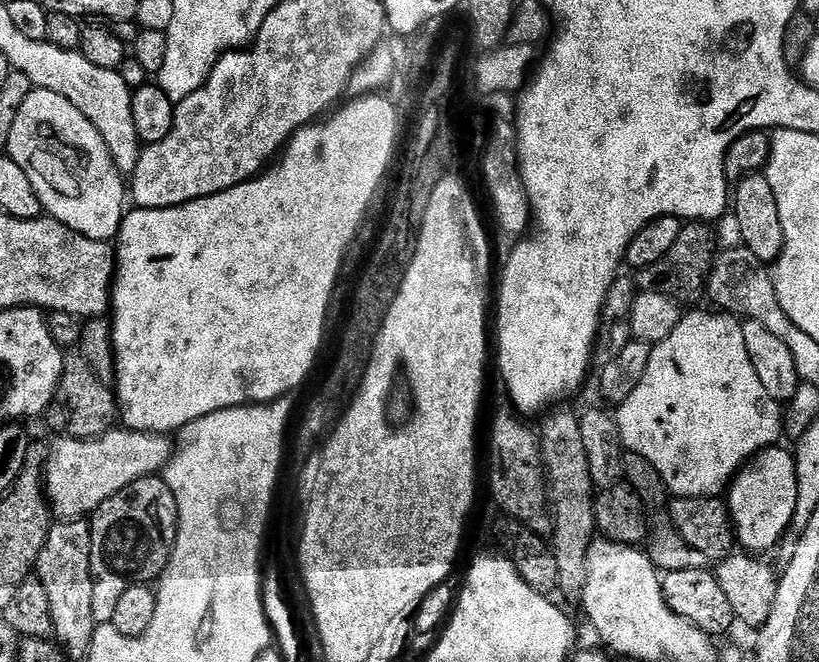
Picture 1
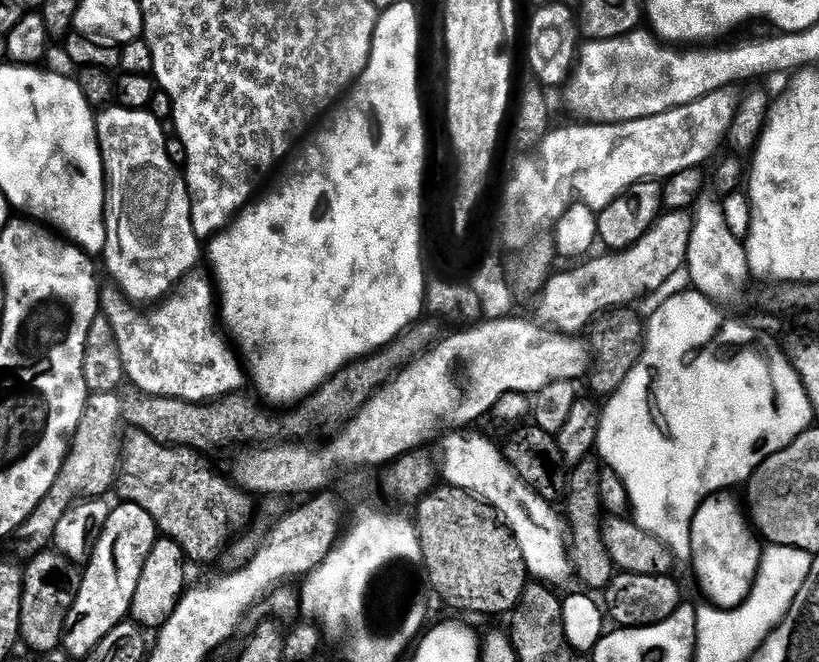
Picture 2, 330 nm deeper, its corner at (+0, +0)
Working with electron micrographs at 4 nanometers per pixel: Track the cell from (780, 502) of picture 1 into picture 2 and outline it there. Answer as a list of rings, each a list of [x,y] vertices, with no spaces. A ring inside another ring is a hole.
[[[712,494],[701,505],[695,520],[695,529],[702,538],[704,558],[700,570],[709,592],[723,609],[740,607],[753,593],[756,576],[763,558],[763,543],[755,534],[749,517],[730,494]]]

